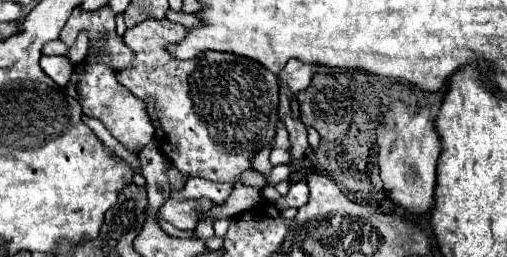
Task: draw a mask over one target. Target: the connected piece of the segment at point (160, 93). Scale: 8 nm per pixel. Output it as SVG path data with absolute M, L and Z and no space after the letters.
M146 19L146 21L142 21L140 25L136 25L136 27L132 27L132 29L126 29L126 33L122 35L122 41L124 41L124 45L128 45L128 47L132 49L134 59L132 59L130 67L114 69L114 71L116 71L118 81L120 81L126 89L130 89L140 101L146 103L146 111L150 113L148 117L152 119L152 123L154 123L154 127L156 127L156 135L154 135L154 137L156 137L156 143L158 143L162 155L168 159L168 163L174 165L174 167L180 171L182 177L204 177L204 179L220 181L220 183L234 183L234 189L232 189L232 193L228 195L228 199L226 199L224 203L220 203L220 205L214 203L210 211L200 213L200 221L204 221L204 219L214 219L214 221L218 221L218 219L224 219L224 217L232 217L234 213L242 213L242 211L246 211L246 209L252 209L252 207L256 207L256 205L262 201L262 189L260 189L260 187L248 187L248 185L244 185L244 183L240 181L240 175L252 167L252 165L250 165L252 157L254 157L260 149L264 149L266 145L270 145L272 139L274 139L274 135L276 135L276 123L278 123L278 79L276 79L274 73L270 73L270 71L268 71L266 67L262 67L260 63L256 63L256 61L252 61L252 59L246 59L246 57L236 57L236 55L230 55L230 53L214 53L214 51L208 51L208 53L202 53L202 55L198 55L198 57L194 57L194 59L190 59L190 61L172 59L172 57L164 51L164 45L178 43L178 41L182 41L184 35L186 35L184 25L170 23L168 19Z

